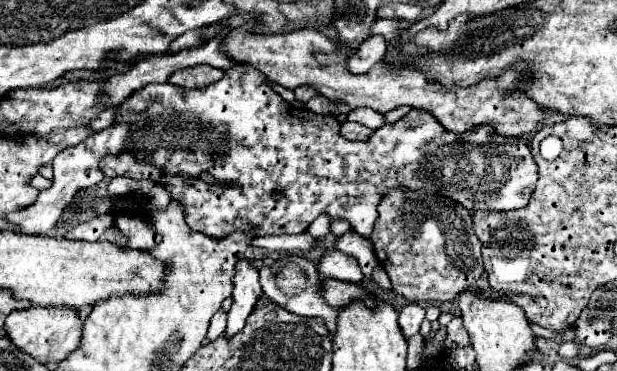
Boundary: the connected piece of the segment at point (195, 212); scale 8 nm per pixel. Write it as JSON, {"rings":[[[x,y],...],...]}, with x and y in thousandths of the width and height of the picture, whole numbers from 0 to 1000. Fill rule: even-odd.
{"rings":[[[381,175],[378,186],[368,186],[361,213],[329,235],[329,240],[297,240],[277,224],[245,224],[235,229],[232,240],[212,251],[212,261],[206,261],[196,278],[196,305],[190,305],[190,326],[186,332],[206,332],[212,337],[209,369],[203,380],[203,407],[212,412],[216,423],[222,423],[225,434],[241,434],[245,445],[254,445],[264,456],[264,477],[254,482],[258,499],[264,499],[277,536],[287,536],[287,547],[300,563],[300,596],[313,623],[332,628],[339,639],[368,639],[378,623],[394,623],[400,628],[404,617],[413,623],[413,633],[462,633],[462,628],[494,628],[517,580],[533,580],[536,596],[543,590],[556,590],[569,606],[569,617],[575,628],[582,628],[585,639],[598,639],[605,623],[605,601],[611,585],[611,553],[614,542],[624,531],[624,520],[630,520],[634,509],[666,509],[666,515],[686,515],[686,520],[715,520],[715,531],[728,531],[731,542],[741,542],[744,553],[750,553],[760,569],[831,569],[831,563],[844,563],[857,547],[861,520],[867,509],[870,493],[870,439],[864,434],[861,412],[857,412],[857,391],[851,385],[799,385],[793,380],[799,364],[799,342],[789,342],[789,353],[783,358],[783,342],[763,348],[760,358],[728,358],[702,310],[695,310],[689,294],[666,294],[653,321],[647,321],[637,337],[621,337],[614,342],[595,380],[566,380],[559,369],[553,369],[549,358],[549,326],[536,310],[511,310],[501,294],[485,294],[468,283],[465,272],[455,267],[455,256],[449,245],[442,245],[442,235],[426,213],[426,202],[410,186],[407,175]],[[287,466],[306,466],[310,482],[293,482],[287,477]],[[329,466],[339,466],[348,493],[335,493],[326,482]],[[452,515],[455,531],[446,536],[442,520]]]}

